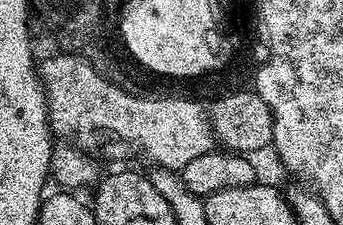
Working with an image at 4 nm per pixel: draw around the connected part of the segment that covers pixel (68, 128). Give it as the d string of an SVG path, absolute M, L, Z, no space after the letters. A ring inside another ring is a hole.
M57 58L55 62L47 62L46 69L38 72L47 92L47 113L52 131L60 139L73 140L78 150L96 159L135 158L140 154L155 162L151 164L156 167L179 172L185 164L189 164L189 160L197 160L197 156L212 153L216 145L208 111L191 98L138 98L135 94L127 95L121 87L114 86L114 81L109 78L100 81L87 66L71 58Z

